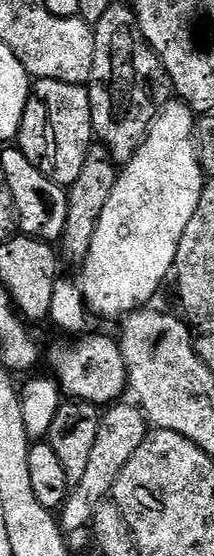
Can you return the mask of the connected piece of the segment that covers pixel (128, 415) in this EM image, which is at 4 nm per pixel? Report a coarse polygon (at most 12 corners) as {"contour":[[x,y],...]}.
{"contour":[[114,404],[100,417],[84,480],[60,507],[73,536],[148,433],[137,405]]}

